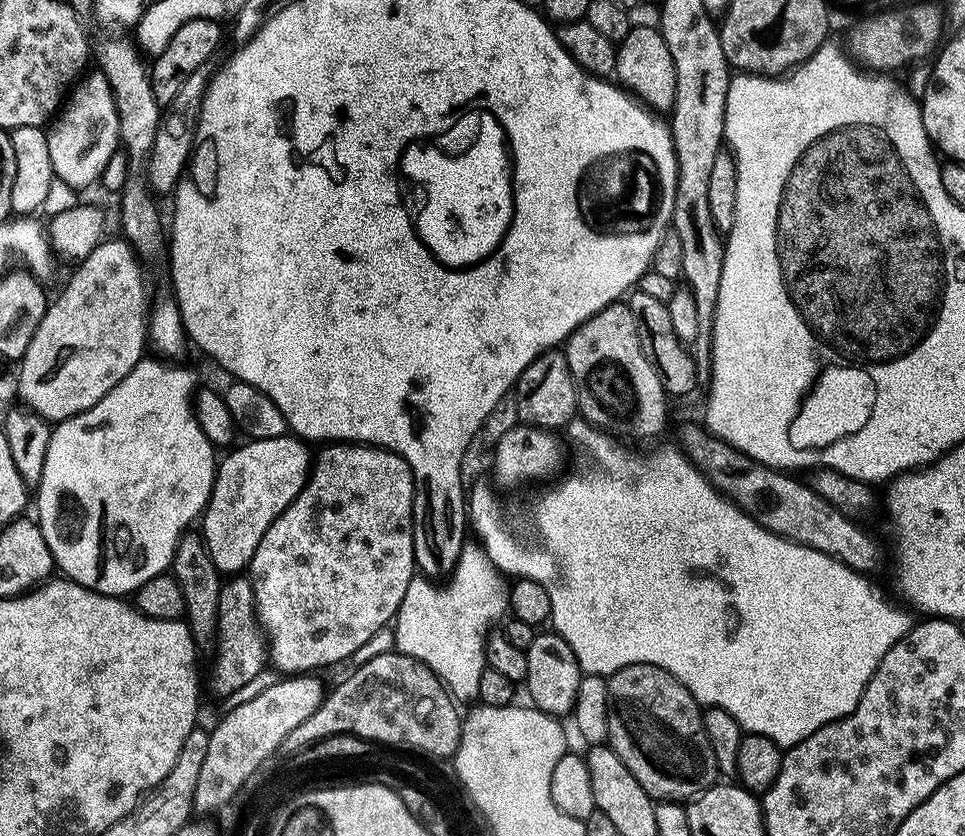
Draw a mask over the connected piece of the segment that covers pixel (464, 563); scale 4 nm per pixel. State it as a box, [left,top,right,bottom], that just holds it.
[393,542,511,704]

